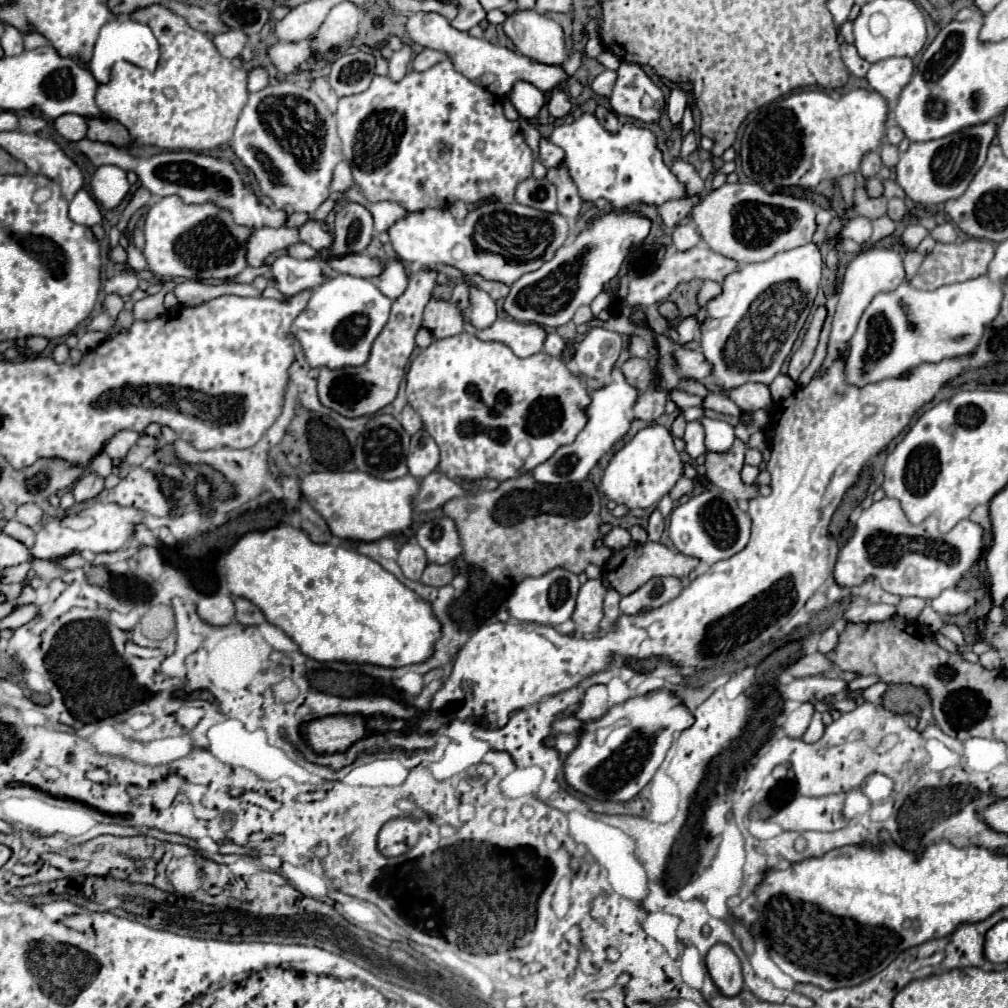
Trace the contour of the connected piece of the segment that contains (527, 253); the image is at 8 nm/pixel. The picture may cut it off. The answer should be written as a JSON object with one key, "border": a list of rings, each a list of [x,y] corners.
{"border":[[[486,202],[476,210],[468,212],[464,220],[456,220],[448,210],[410,212],[388,228],[388,236],[400,260],[422,266],[448,264],[462,270],[466,276],[482,274],[486,280],[500,280],[504,284],[514,284],[522,274],[538,270],[548,258],[552,258],[552,254],[564,244],[568,236],[568,222],[560,214],[544,214],[536,208],[522,206],[518,202],[514,204]]]}

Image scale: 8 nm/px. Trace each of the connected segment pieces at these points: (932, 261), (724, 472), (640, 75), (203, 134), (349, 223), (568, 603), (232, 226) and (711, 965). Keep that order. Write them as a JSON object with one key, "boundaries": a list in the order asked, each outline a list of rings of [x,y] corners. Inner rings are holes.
{"boundaries":[[[[970,238],[964,242],[974,242],[974,244],[936,244],[930,254],[926,254],[920,270],[916,276],[910,280],[914,288],[940,288],[946,284],[956,284],[956,282],[966,282],[978,276],[984,276],[988,272],[988,264],[994,258],[994,246],[988,244],[988,240],[978,240]],[[980,242],[980,244],[978,244]]],[[[736,438],[732,448],[726,452],[706,452],[706,476],[710,482],[730,494],[734,494],[738,500],[752,500],[758,496],[756,484],[744,484],[742,482],[742,466],[744,466],[744,452],[746,444]]],[[[622,62],[610,96],[610,106],[616,114],[642,122],[654,122],[662,112],[664,94],[638,64]],[[644,98],[648,98],[648,110],[642,106]]],[[[150,6],[138,10],[134,14],[138,22],[144,22],[152,28],[154,36],[160,36],[160,62],[154,74],[148,70],[140,70],[132,64],[116,64],[112,68],[112,82],[108,86],[98,86],[96,104],[110,118],[120,120],[128,132],[140,144],[154,144],[164,150],[214,150],[228,144],[234,136],[234,128],[238,116],[244,110],[244,102],[248,102],[248,74],[242,68],[234,68],[230,60],[220,56],[210,36],[198,32],[184,22],[184,18],[172,14],[164,6]]],[[[356,202],[344,204],[336,214],[336,238],[330,254],[362,252],[374,236],[374,220],[368,208]]],[[[556,568],[544,576],[538,578],[524,578],[518,582],[510,594],[510,598],[504,602],[504,608],[508,610],[510,618],[516,618],[520,622],[532,622],[532,624],[560,624],[566,622],[576,606],[576,594],[578,594],[580,582],[578,576]]],[[[176,196],[158,200],[144,220],[144,258],[148,270],[164,278],[234,278],[246,268],[246,238],[252,230],[238,226],[228,210],[208,204],[184,204]]],[[[716,944],[706,954],[706,966],[712,982],[724,996],[738,996],[744,988],[742,970],[736,954],[726,944]]]]}

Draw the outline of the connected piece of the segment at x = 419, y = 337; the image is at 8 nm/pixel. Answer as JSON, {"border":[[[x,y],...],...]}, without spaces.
{"border":[[[420,328],[418,330],[418,334],[416,334],[416,344],[418,344],[418,348],[428,348],[432,342],[434,342],[436,338],[434,338],[434,332],[430,330],[430,328]]]}

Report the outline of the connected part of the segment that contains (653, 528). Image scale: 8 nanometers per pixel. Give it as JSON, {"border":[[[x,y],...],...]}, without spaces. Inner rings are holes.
{"border":[[[658,510],[652,512],[646,530],[648,530],[648,540],[650,540],[650,542],[658,542],[658,540],[660,540],[660,536],[662,536],[662,532],[664,532],[664,518],[660,516]]]}

